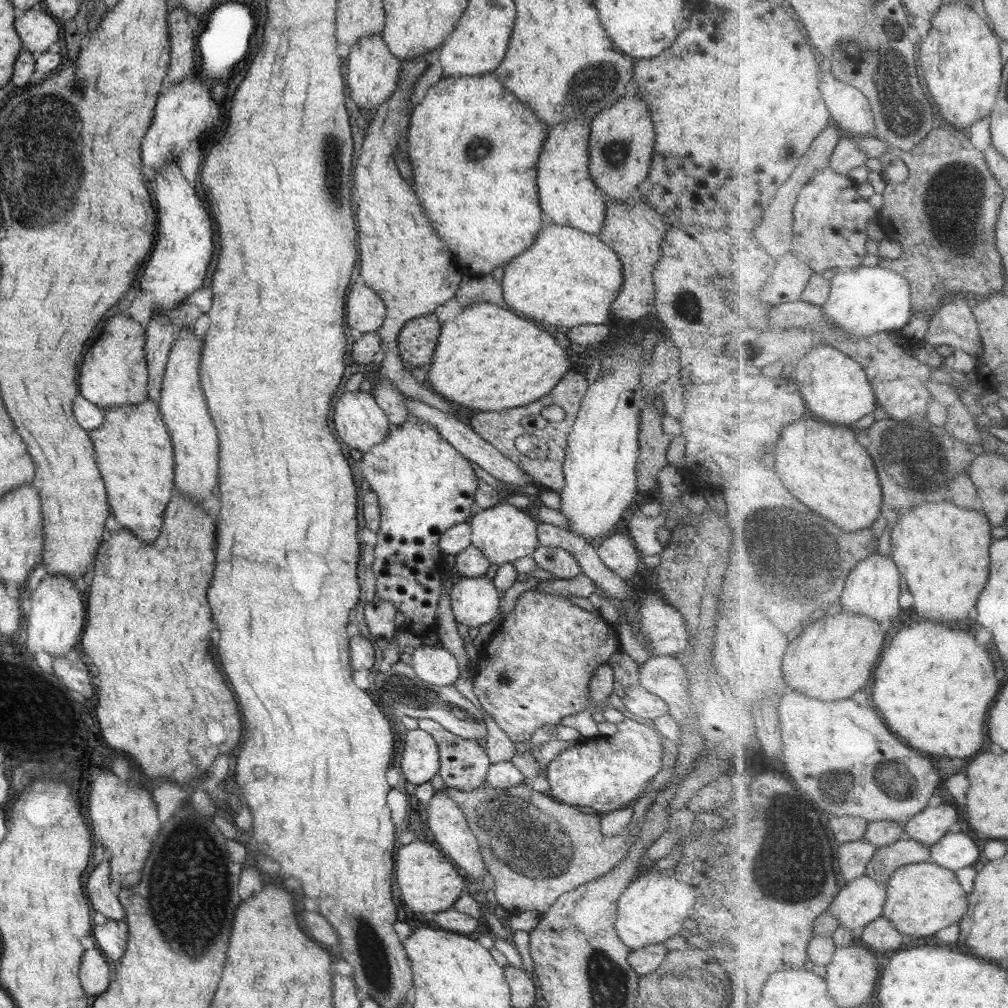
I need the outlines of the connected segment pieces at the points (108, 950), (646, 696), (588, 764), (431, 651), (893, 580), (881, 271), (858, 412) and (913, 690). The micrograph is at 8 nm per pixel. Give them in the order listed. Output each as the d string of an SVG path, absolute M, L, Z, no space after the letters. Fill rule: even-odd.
M125 919L104 920L93 926L93 938L112 965L116 965L124 955L127 947L128 927Z
M641 685L624 688L626 697L622 698L623 704L630 716L636 715L652 721L669 714L669 709L660 697L647 692Z
M625 717L616 724L618 731L613 736L582 740L548 764L548 794L554 800L570 807L590 806L601 815L631 806L644 794L650 780L662 768L661 735L656 729Z
M420 645L411 655L415 676L434 686L454 685L461 676L458 658L446 648Z
M874 553L860 562L859 566L851 572L841 598L843 610L858 615L870 615L880 622L884 622L886 618L896 618L902 612L900 596L902 596L904 577L899 564L891 556Z
M875 262L866 267L836 271L833 292L823 306L835 326L849 332L852 340L868 340L880 332L902 331L916 316L912 299L912 282L904 273L878 266Z
M822 343L814 347L808 355L800 361L798 378L792 374L792 378L800 380L802 392L804 392L812 411L821 420L831 424L840 424L854 427L858 420L862 420L866 414L872 414L879 408L879 396L870 380L867 369L860 361L856 361L848 353L836 348L835 345Z
M930 620L916 622L894 638L892 646L884 650L884 660L876 670L876 707L883 713L892 730L906 738L905 742L916 751L933 758L970 758L980 754L986 744L988 712L1002 688L992 652L986 646L980 646L972 632L964 630L966 628L944 626Z

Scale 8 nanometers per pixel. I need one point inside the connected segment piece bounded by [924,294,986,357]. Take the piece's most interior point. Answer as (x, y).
(956, 324)

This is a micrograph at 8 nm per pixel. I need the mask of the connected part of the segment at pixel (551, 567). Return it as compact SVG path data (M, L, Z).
M539 545L531 555L540 568L552 572L556 579L568 580L582 573L576 557L566 549Z

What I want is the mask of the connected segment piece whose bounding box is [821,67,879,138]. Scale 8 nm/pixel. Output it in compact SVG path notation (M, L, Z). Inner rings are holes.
M829 67L821 84L834 115L834 124L844 130L847 136L879 138L875 108L867 93L856 85L840 80Z

